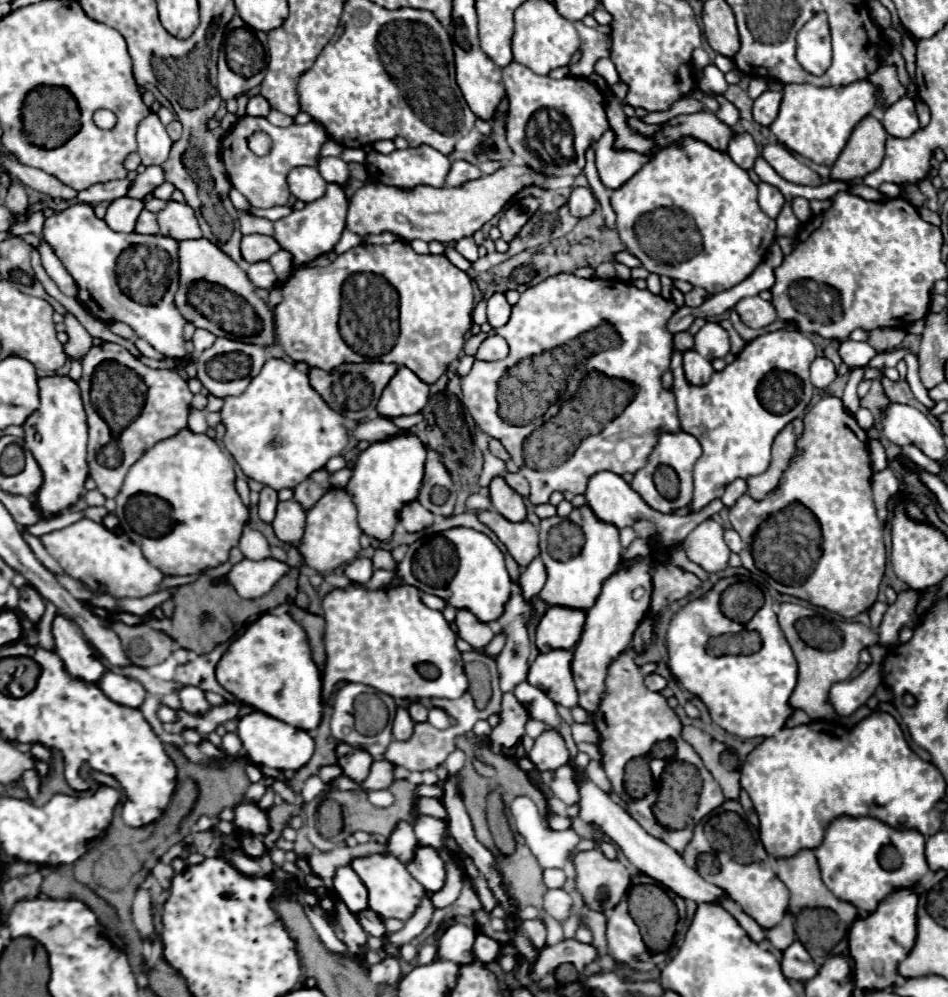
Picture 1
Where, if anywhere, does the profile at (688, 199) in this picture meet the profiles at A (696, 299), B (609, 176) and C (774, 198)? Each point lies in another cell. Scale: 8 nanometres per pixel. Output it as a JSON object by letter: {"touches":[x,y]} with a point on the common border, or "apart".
{"A":{"touches":[702,288]},"B":{"touches":[634,173]},"C":{"touches":[760,207]}}

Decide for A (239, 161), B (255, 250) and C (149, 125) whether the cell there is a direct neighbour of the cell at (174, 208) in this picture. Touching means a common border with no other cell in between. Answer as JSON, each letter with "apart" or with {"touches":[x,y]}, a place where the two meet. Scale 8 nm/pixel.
{"A":"apart","B":"apart","C":"apart"}

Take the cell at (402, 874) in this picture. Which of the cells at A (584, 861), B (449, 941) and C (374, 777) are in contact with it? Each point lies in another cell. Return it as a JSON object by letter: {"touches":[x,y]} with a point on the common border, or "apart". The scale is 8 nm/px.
{"A":"apart","B":"apart","C":"apart"}

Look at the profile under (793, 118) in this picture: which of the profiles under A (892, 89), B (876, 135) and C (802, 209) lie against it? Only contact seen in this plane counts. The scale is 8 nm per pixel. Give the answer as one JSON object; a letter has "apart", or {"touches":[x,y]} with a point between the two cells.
{"A":{"touches":[878,90]},"B":{"touches":[848,138]},"C":"apart"}

